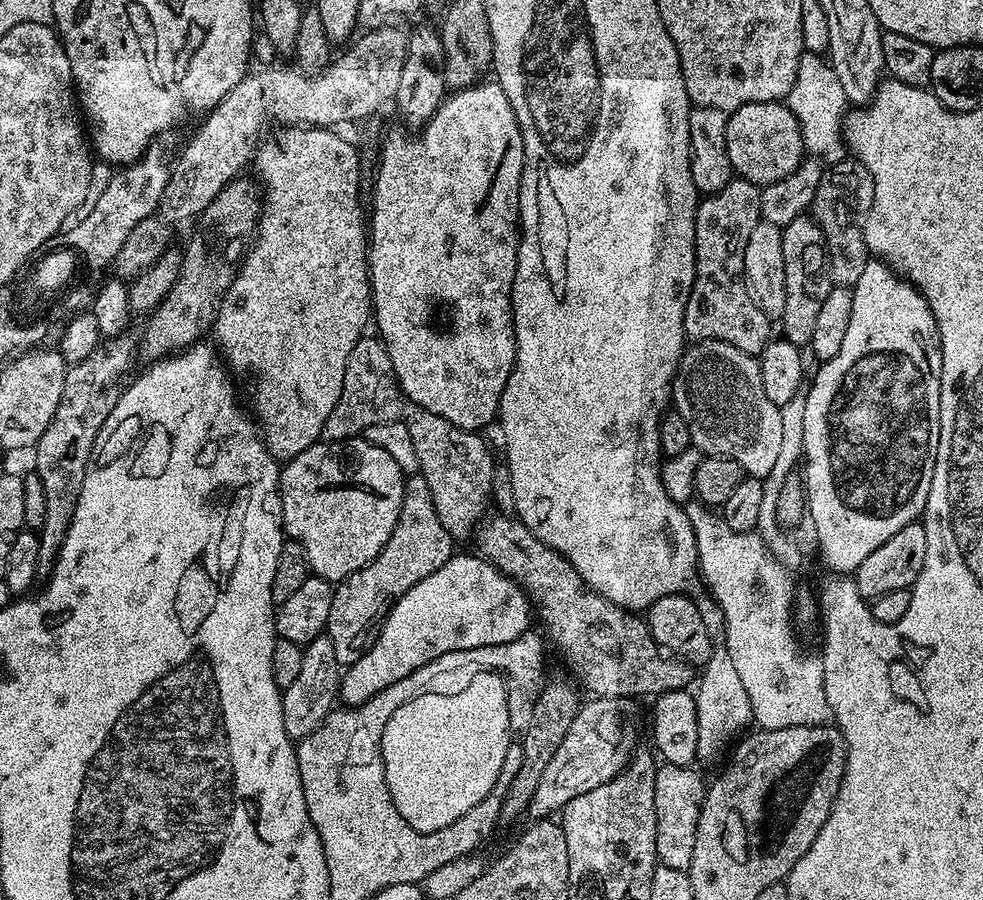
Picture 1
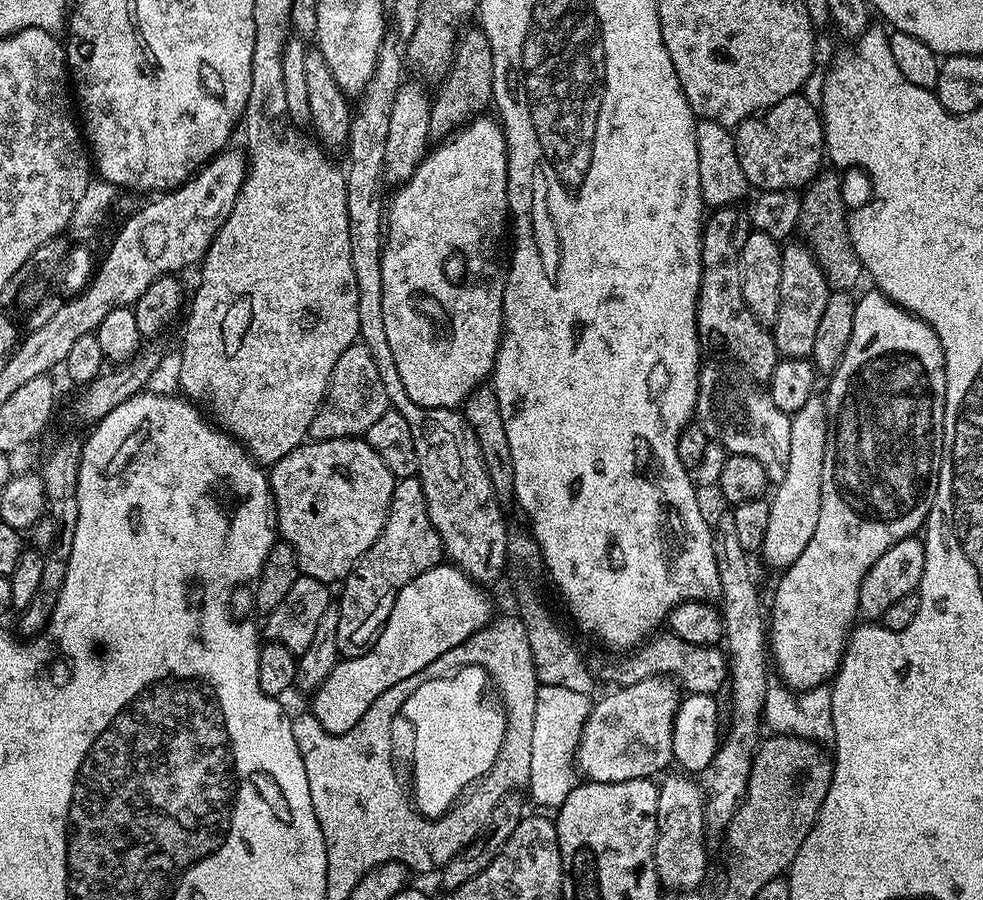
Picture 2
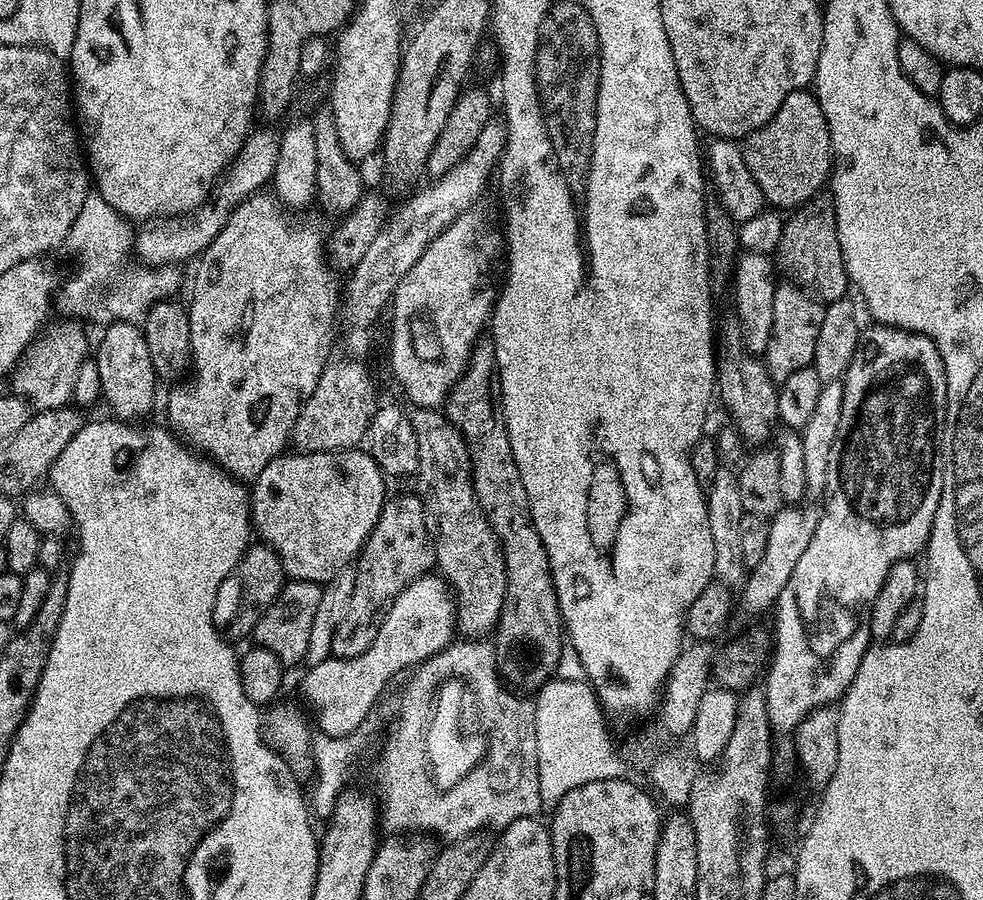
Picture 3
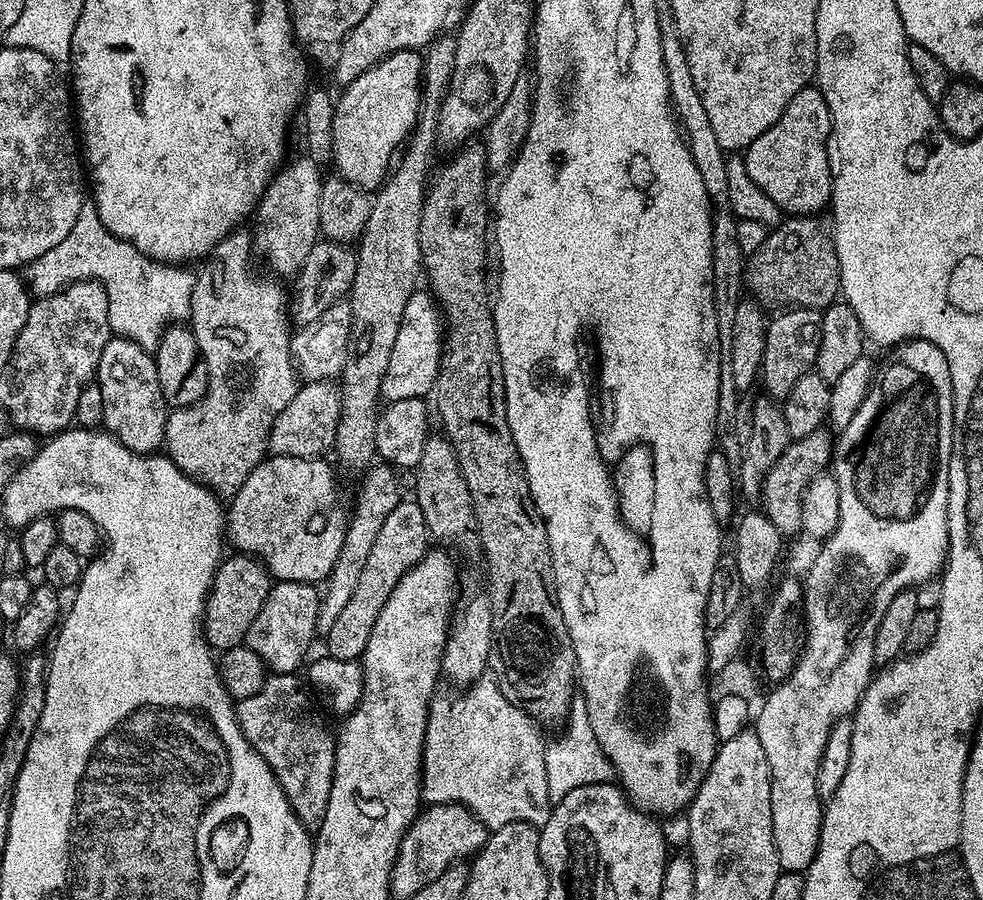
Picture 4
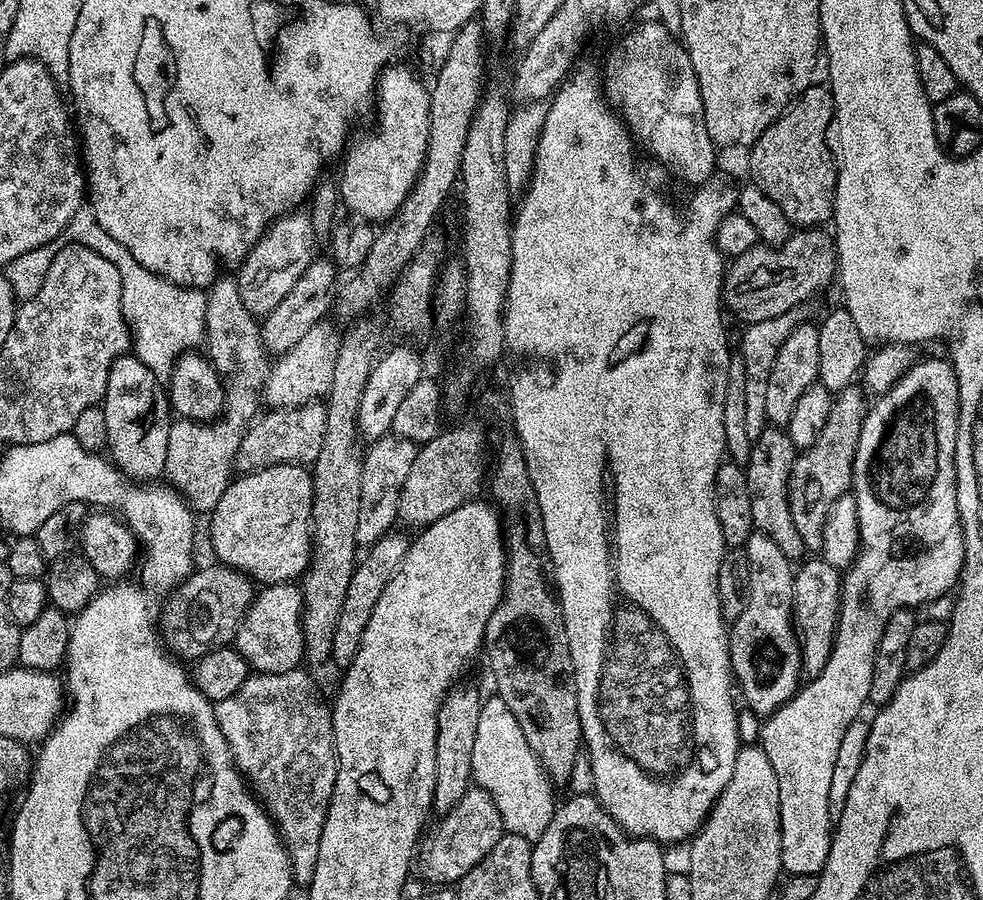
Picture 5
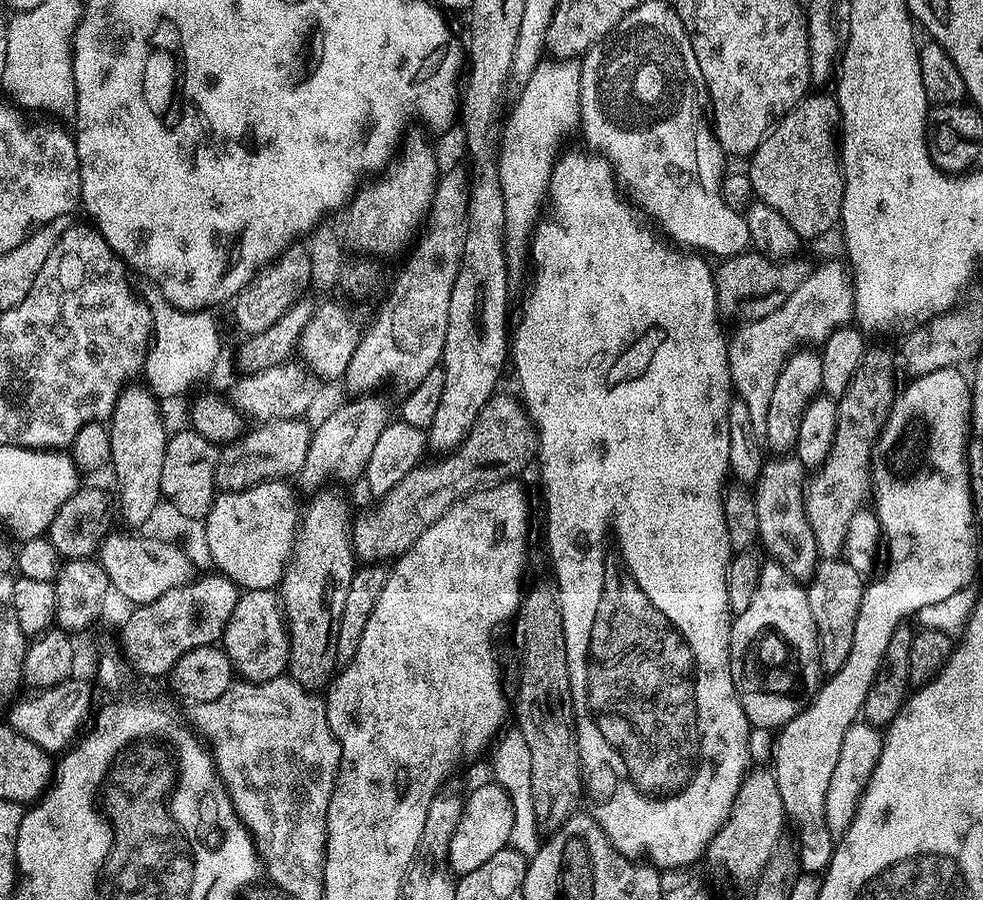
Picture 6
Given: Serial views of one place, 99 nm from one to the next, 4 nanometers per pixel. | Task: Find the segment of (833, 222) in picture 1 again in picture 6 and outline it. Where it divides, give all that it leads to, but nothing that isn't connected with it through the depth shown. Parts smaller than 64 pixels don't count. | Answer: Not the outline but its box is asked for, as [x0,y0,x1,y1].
[714,250,806,322]

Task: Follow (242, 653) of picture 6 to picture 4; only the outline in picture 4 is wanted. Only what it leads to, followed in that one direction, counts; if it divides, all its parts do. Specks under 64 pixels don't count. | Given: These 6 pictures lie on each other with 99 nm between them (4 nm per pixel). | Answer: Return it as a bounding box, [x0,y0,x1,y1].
[246,580,321,674]

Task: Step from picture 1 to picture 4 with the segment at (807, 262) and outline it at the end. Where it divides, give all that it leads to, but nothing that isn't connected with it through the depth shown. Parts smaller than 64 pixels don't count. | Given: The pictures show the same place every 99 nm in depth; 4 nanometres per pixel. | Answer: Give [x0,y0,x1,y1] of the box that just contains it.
[759,308,822,402]

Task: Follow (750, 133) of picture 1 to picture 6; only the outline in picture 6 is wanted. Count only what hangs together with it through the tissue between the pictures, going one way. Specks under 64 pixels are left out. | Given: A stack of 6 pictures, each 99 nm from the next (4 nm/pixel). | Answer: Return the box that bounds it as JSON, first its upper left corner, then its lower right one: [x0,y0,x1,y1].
[746,95,844,238]

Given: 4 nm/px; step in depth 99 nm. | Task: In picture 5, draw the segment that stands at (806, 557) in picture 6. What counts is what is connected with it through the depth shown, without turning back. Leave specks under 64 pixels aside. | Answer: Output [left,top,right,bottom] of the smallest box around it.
[746,426,806,562]

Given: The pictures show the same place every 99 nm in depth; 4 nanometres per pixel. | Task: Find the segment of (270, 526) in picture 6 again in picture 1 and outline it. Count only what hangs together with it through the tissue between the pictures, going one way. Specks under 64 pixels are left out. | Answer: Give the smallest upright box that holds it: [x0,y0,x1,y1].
[280,438,406,582]

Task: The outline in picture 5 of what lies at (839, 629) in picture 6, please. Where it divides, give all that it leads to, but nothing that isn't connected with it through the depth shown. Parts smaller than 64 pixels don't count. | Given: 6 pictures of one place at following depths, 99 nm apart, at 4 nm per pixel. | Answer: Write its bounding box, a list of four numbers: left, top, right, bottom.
[792,558,842,677]

